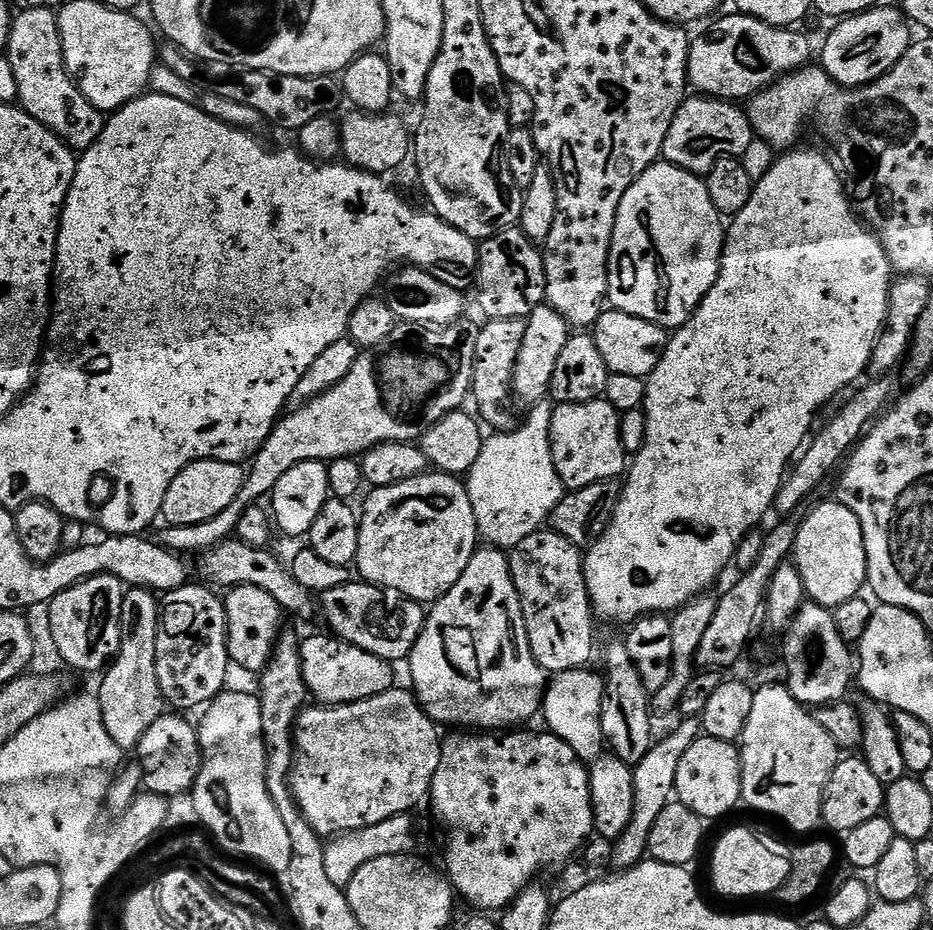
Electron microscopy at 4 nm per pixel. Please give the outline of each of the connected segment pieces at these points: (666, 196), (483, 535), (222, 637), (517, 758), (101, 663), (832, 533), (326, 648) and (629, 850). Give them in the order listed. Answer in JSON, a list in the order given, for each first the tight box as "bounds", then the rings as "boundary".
[{"bounds":[608,162,726,330],"boundary":[[[657,162],[651,164],[643,174],[634,180],[626,190],[622,202],[618,206],[618,214],[614,222],[612,231],[612,245],[608,255],[608,304],[615,311],[625,312],[631,316],[637,316],[643,320],[649,320],[655,324],[661,324],[663,328],[675,330],[681,328],[685,322],[696,312],[697,306],[706,298],[710,286],[720,273],[720,259],[724,256],[724,237],[726,235],[726,224],[722,219],[719,210],[710,202],[710,190],[707,183],[701,177],[695,176],[692,172],[687,172],[684,168],[679,168],[667,162]]]},{"bounds":[466,397,566,552],"boundary":[[[549,397],[536,401],[528,418],[510,432],[489,435],[474,466],[466,474],[466,487],[474,507],[479,537],[491,547],[510,552],[548,521],[566,489],[558,478],[550,446],[550,423],[555,401]]]},{"bounds":[156,582,231,713],"boundary":[[[190,582],[180,588],[176,588],[173,591],[165,593],[160,600],[161,611],[159,616],[159,630],[157,632],[156,640],[156,674],[158,674],[158,684],[162,690],[165,701],[169,705],[172,704],[173,709],[179,710],[181,713],[191,713],[191,708],[197,708],[197,710],[203,709],[205,706],[212,703],[217,696],[224,690],[224,677],[226,675],[226,666],[231,661],[228,652],[228,627],[226,626],[226,614],[223,599],[218,595],[216,596],[212,591],[208,590],[204,586]]]},{"bounds":[430,730,594,910],"boundary":[[[464,730],[461,736],[452,736],[440,745],[440,761],[438,770],[434,774],[432,791],[430,793],[430,805],[440,815],[444,823],[444,832],[448,837],[444,840],[444,864],[446,875],[455,891],[464,900],[469,900],[476,908],[497,908],[503,910],[522,894],[522,890],[537,879],[539,872],[547,868],[560,870],[573,859],[572,856],[594,832],[594,814],[592,813],[592,795],[590,794],[590,782],[588,781],[588,768],[580,761],[578,754],[562,742],[555,732],[541,730],[541,732],[524,732],[528,730],[504,730],[499,734],[473,734]]]},{"bounds":[47,576,126,674],"boundary":[[[92,576],[89,580],[70,586],[70,590],[62,590],[62,594],[55,596],[51,604],[47,605],[48,632],[52,635],[52,644],[70,667],[80,672],[100,674],[115,659],[122,638],[122,602],[125,591],[126,585],[116,576]]]},{"bounds":[790,502,868,609],"boundary":[[[839,502],[809,507],[807,518],[800,524],[798,538],[790,557],[802,578],[805,597],[811,603],[826,609],[842,606],[850,598],[865,591],[868,578],[866,546],[862,538],[862,526],[854,514]]]},{"bounds":[300,634,397,706],"boundary":[[[331,634],[323,635],[305,639],[300,645],[302,674],[313,701],[324,706],[353,704],[388,692],[397,683],[396,676],[392,673],[393,665],[389,661],[366,650],[358,650],[358,646],[337,640]]]},{"bounds":[614,717,702,869],"boundary":[[[685,717],[680,724],[661,741],[655,741],[652,748],[642,758],[642,762],[633,767],[634,778],[634,812],[631,815],[631,824],[615,841],[614,854],[619,869],[632,868],[640,863],[647,855],[648,838],[654,822],[658,820],[659,814],[671,803],[675,795],[678,763],[682,755],[694,741],[702,734],[702,724],[697,717]]]}]

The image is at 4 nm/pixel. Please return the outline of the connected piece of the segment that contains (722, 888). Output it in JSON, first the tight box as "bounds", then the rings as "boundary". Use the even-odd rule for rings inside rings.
{"bounds":[712,828,791,900],"boundary":[[[732,828],[716,844],[712,852],[712,884],[724,896],[744,900],[747,896],[771,897],[786,882],[791,859],[776,848],[771,848],[760,836],[748,828]]]}

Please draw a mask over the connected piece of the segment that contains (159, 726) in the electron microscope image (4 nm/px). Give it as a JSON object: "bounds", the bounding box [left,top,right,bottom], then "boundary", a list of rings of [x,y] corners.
{"bounds":[135,714,200,797],"boundary":[[[165,714],[142,734],[142,742],[138,742],[135,755],[142,774],[144,775],[143,787],[153,796],[187,797],[192,791],[194,782],[200,773],[200,733],[197,725],[188,721],[184,714]]]}

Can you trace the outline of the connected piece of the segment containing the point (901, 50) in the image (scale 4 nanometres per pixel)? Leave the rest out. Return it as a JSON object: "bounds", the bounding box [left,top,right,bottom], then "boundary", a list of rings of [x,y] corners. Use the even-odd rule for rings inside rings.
{"bounds":[822,6,910,88],"boundary":[[[883,6],[869,8],[867,12],[859,12],[856,16],[841,19],[837,24],[840,25],[829,34],[828,41],[824,44],[822,67],[832,79],[837,80],[844,88],[859,88],[862,84],[873,84],[879,80],[904,57],[910,43],[906,17],[903,11],[896,6],[893,8],[883,8]]]}

